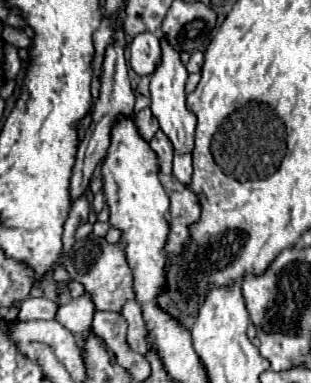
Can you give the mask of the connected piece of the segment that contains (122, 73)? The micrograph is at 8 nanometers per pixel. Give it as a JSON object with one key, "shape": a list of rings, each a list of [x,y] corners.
{"shape":[[[123,27],[115,29],[115,39],[113,43],[105,49],[105,57],[103,57],[103,65],[101,65],[101,73],[99,73],[99,99],[93,107],[93,115],[91,115],[91,123],[85,131],[83,141],[79,143],[79,153],[77,153],[77,163],[73,167],[73,177],[71,177],[71,199],[75,201],[87,187],[97,163],[105,157],[109,143],[111,143],[111,129],[113,125],[125,117],[125,115],[133,115],[133,91],[129,85],[129,75],[127,75],[127,63],[125,63],[125,31]]]}

